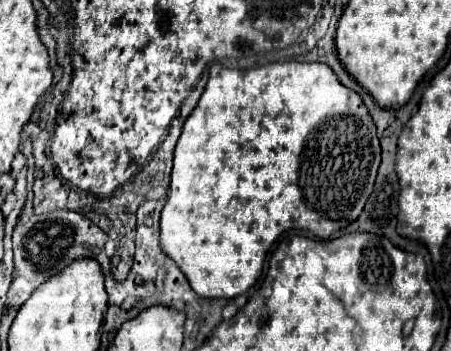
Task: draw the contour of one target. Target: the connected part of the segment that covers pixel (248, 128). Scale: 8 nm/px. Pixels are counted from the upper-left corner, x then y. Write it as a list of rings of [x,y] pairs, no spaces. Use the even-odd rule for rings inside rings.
[[[292,60],[292,62],[272,62],[272,64],[256,66],[250,70],[230,70],[220,64],[212,64],[208,84],[200,96],[198,106],[188,116],[182,128],[182,136],[174,150],[172,182],[168,188],[166,206],[160,214],[160,248],[178,264],[178,268],[184,272],[184,276],[188,278],[188,284],[198,296],[230,300],[238,294],[244,294],[260,278],[266,252],[284,230],[302,228],[302,230],[310,230],[314,236],[330,238],[332,232],[356,220],[372,192],[378,164],[380,164],[380,142],[376,136],[376,126],[372,122],[372,116],[368,108],[364,108],[364,102],[360,100],[360,96],[356,96],[356,92],[352,92],[350,88],[344,88],[344,84],[336,80],[336,74],[332,72],[332,68],[328,68],[328,64]]]

